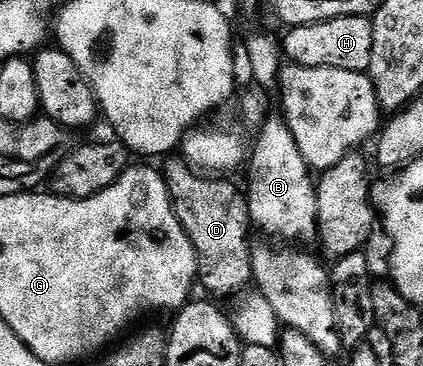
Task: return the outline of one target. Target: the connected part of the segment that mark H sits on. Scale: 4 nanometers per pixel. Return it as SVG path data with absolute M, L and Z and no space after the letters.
M337 17L311 25L295 25L285 30L286 38L283 36L280 44L285 60L295 65L366 73L372 63L373 26L370 17Z

